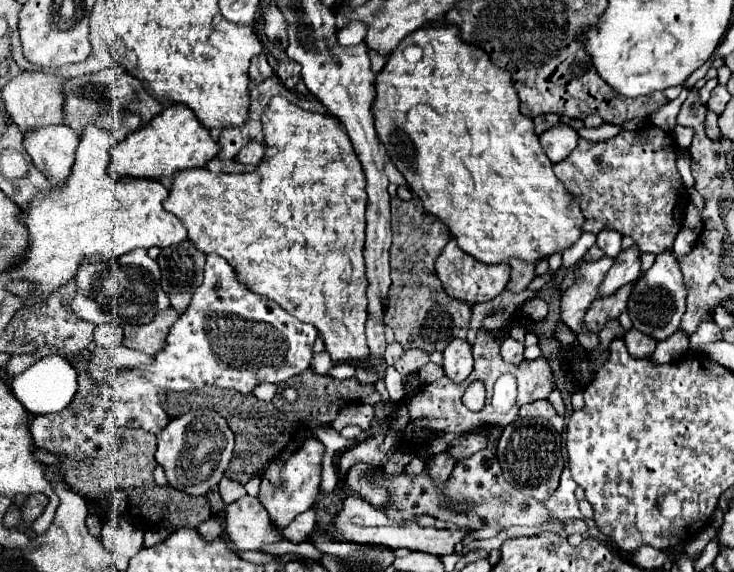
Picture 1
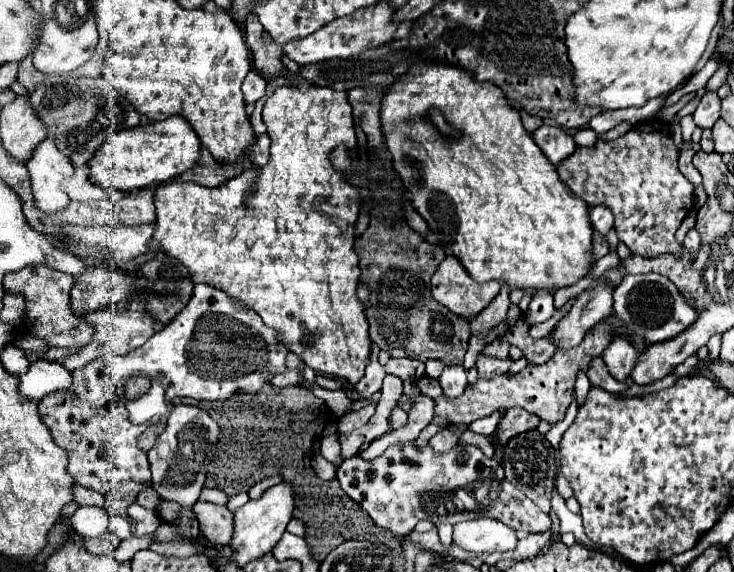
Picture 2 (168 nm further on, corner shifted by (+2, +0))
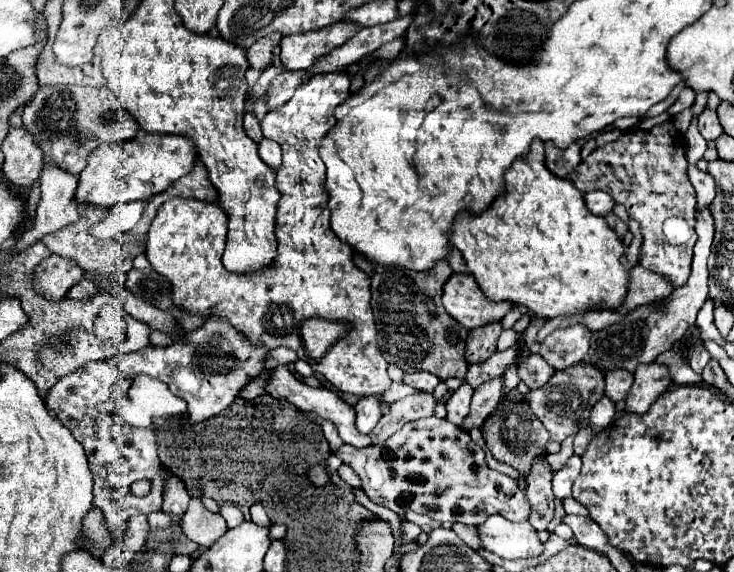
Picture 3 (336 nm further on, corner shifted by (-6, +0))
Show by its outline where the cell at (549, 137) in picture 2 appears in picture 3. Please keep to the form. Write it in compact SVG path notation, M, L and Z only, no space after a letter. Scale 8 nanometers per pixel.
M545 143L545 165L557 177L567 177L581 161L581 147L573 143L567 149L557 149L551 143Z

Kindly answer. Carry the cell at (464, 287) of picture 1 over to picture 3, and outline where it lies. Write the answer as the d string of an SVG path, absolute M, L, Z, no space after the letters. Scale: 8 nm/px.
M455 273L443 287L443 305L447 313L467 329L503 321L513 305L489 301L471 275Z

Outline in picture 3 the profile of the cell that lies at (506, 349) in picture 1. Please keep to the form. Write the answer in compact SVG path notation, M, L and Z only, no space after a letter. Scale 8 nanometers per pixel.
M493 379L475 389L473 401L471 401L471 411L463 425L465 431L469 431L473 427L481 427L483 421L487 419L487 415L491 415L495 411L495 407L501 401L501 385L503 385L503 379Z

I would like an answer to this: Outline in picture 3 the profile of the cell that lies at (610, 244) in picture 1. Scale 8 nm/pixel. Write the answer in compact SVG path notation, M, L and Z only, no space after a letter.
M593 191L593 193L585 193L585 205L593 215L607 215L609 211L613 211L615 201L603 191Z

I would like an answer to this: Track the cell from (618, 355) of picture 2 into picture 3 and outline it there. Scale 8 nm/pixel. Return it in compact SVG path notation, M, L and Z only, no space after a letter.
M625 369L611 371L605 377L605 397L619 403L619 401L625 399L631 385L633 385L633 375L629 371L625 371Z

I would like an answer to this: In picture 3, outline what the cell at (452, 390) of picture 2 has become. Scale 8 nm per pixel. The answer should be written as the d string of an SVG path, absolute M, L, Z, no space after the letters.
M469 383L461 385L457 391L451 393L451 397L447 399L447 419L457 425L463 427L463 419L469 413L469 403L471 403L471 395L473 395L473 387Z

